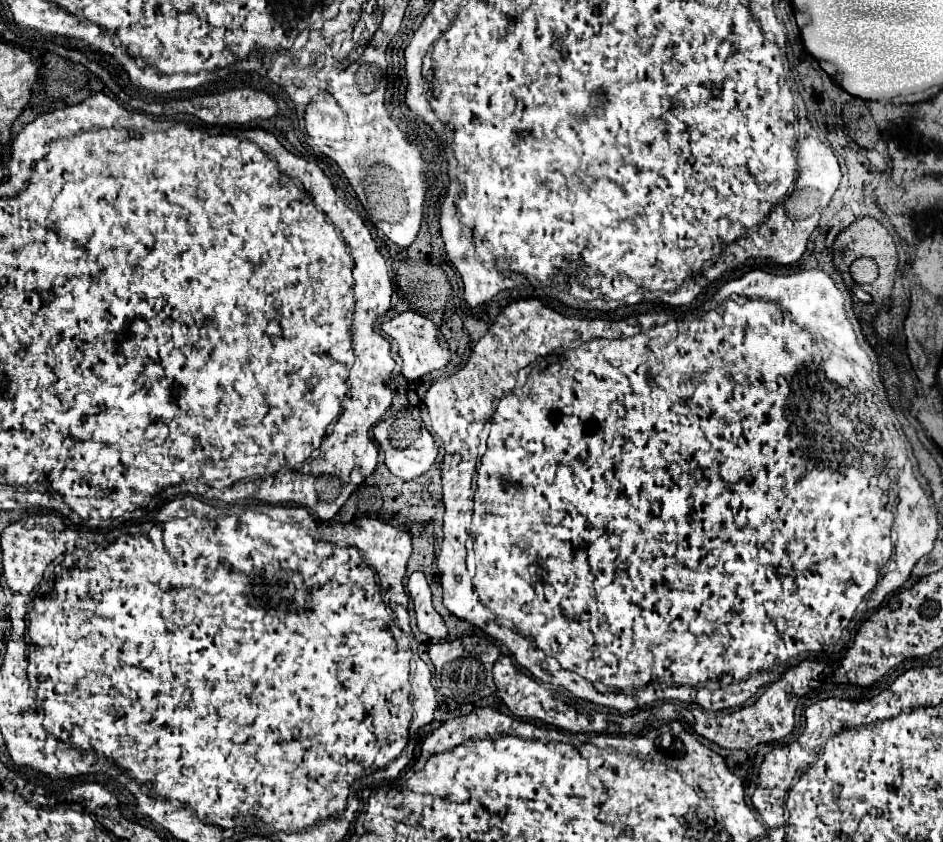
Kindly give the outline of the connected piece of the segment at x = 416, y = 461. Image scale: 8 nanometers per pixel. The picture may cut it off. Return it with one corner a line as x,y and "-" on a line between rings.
408,415
386,417
374,427
374,439
384,451
386,457
384,463
390,469
390,473
404,481
412,481
422,473
426,473
438,455
438,447
434,445
434,439
420,417
408,417

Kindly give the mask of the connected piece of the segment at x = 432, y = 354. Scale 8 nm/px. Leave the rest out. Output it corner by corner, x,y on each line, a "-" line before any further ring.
404,311
392,317
390,321
382,323
380,327
388,337
392,337
398,343
398,355
402,359
402,375
406,379
420,379
422,375
442,369
450,363
450,349
446,349
446,343
440,339
440,331
428,317
416,311

